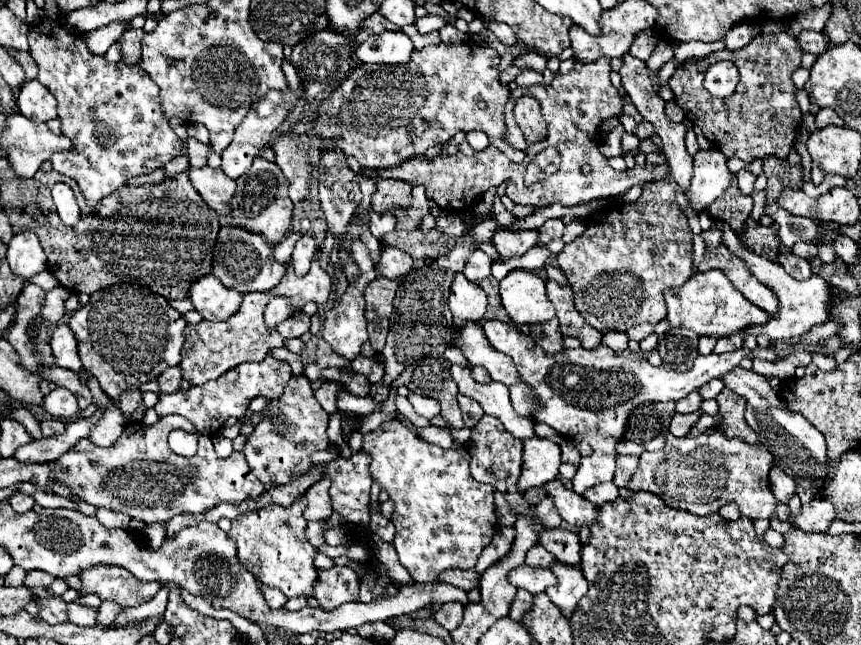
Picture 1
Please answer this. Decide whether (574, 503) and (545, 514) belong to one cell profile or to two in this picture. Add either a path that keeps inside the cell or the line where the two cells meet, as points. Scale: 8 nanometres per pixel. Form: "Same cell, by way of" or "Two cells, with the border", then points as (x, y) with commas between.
Two cells, with the border (546, 496), (549, 496), (551, 497), (551, 499), (553, 499), (553, 501), (555, 502), (555, 507), (559, 512), (559, 515), (564, 520)

